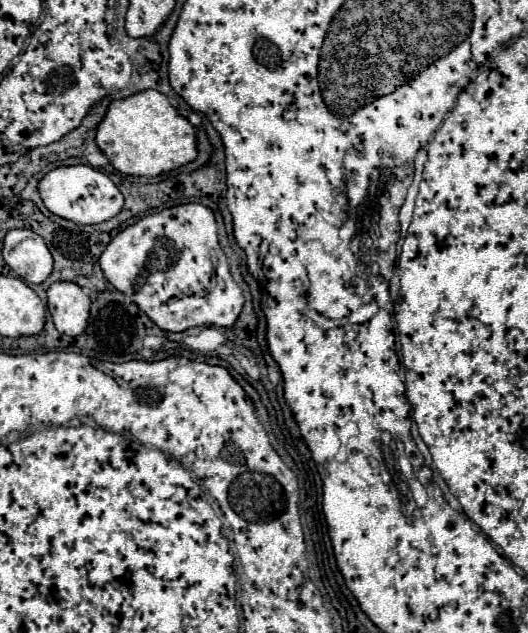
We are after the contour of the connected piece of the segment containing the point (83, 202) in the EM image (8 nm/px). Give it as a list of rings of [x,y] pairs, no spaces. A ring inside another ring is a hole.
[[[73,165],[73,167],[57,167],[49,171],[37,185],[39,195],[45,207],[63,219],[81,225],[95,225],[115,217],[123,207],[123,195],[115,187],[115,183],[101,171],[89,165]]]

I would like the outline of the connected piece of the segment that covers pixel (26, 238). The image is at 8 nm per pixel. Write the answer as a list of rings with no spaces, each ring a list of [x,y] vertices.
[[[11,229],[5,235],[3,259],[25,283],[43,283],[53,269],[45,241],[31,229]]]

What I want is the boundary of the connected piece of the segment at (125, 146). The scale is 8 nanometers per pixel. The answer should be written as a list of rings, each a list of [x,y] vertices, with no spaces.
[[[141,91],[131,97],[111,101],[105,117],[97,125],[95,143],[109,163],[123,175],[153,177],[187,165],[197,157],[193,125],[181,117],[159,91]]]

